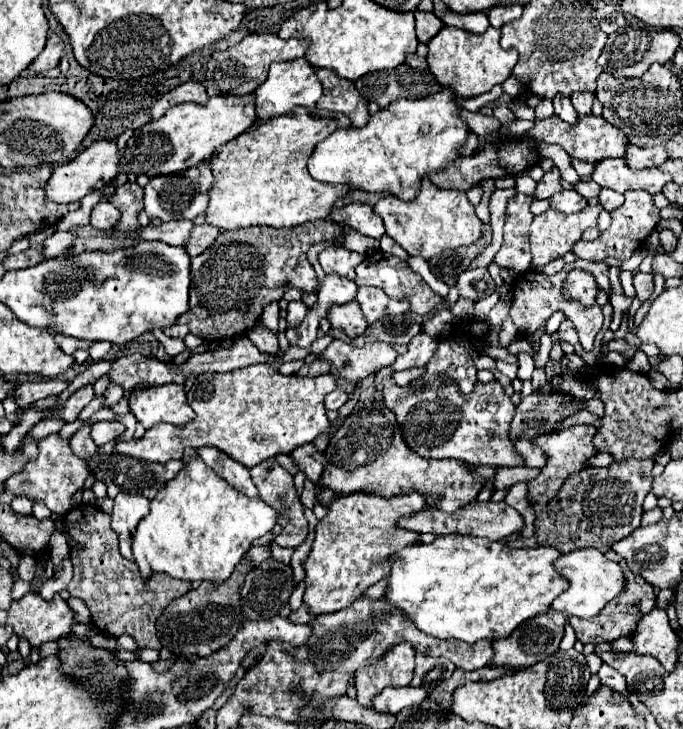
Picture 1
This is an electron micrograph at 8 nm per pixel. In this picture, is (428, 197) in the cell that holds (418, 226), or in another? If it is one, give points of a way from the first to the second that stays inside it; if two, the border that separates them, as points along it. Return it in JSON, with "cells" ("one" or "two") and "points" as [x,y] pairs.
{"cells":"one","points":[[419,212]]}

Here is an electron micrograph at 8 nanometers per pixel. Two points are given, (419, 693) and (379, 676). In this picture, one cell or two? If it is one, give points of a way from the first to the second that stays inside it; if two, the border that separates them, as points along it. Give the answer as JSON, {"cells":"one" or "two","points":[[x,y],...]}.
{"cells":"two","points":[[371,708],[373,698],[375,696],[378,696],[385,688],[410,686]]}

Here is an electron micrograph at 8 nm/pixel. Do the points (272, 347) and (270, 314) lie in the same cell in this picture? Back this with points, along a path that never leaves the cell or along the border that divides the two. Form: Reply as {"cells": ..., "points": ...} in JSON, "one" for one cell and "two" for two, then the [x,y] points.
{"cells":"two","points":[[259,321],[266,328],[268,328],[268,330],[271,330],[272,332],[275,332],[277,334]]}

